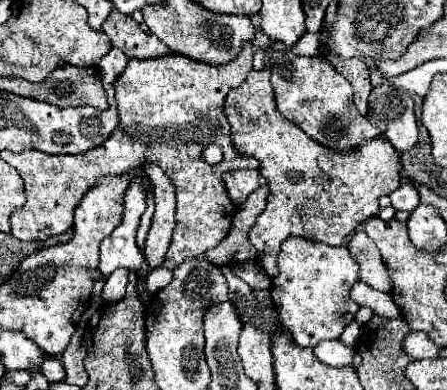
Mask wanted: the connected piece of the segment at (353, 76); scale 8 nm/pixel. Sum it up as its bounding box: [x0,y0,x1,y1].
[327,51,371,115]

